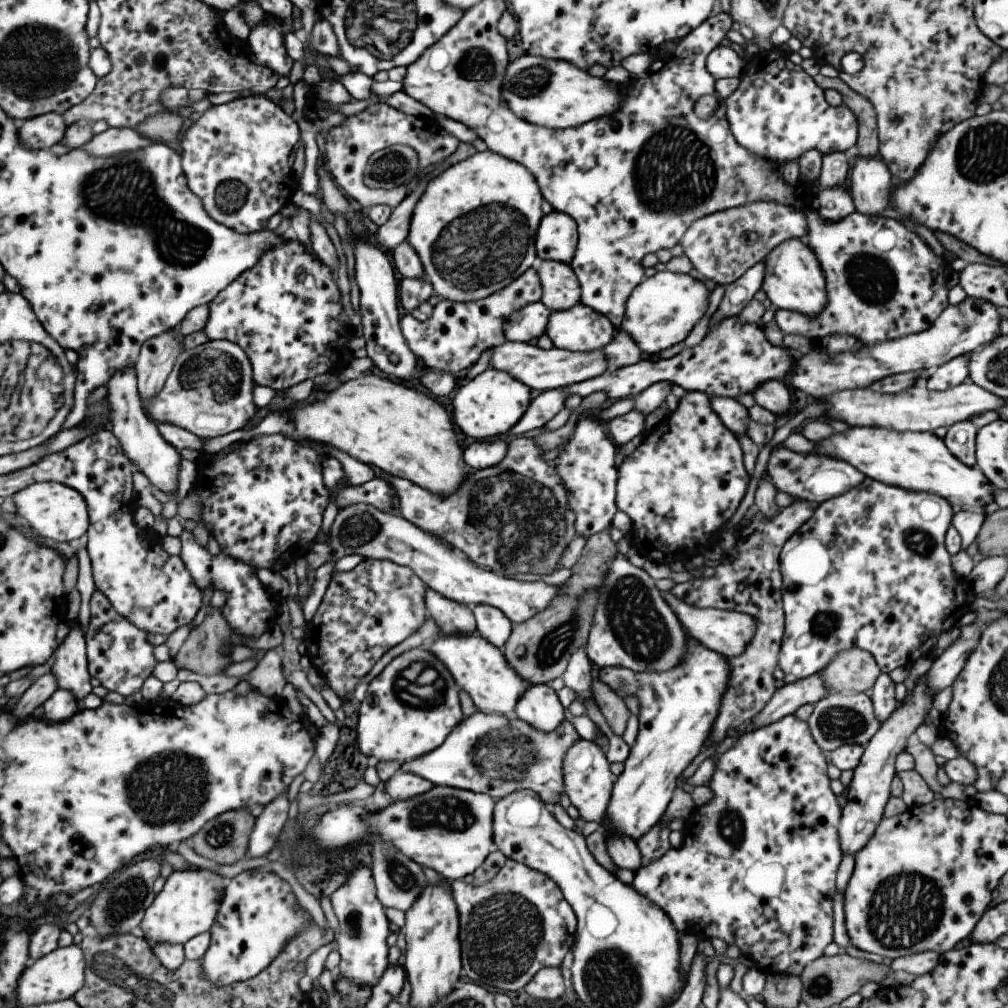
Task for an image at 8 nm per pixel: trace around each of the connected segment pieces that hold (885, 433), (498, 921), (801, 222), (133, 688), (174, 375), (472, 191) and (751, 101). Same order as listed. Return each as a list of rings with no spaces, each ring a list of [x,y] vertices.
[[[850,427],[846,433],[834,433],[830,438],[817,442],[814,453],[822,453],[827,457],[840,458],[858,469],[864,476],[881,483],[903,488],[907,491],[932,493],[941,496],[958,511],[976,511],[984,513],[985,509],[994,508],[994,486],[978,467],[971,467],[956,458],[945,442],[931,432],[915,433],[914,431],[895,431],[884,427]]]
[[[507,859],[500,872],[484,884],[474,885],[469,879],[466,882],[450,883],[459,914],[462,973],[470,980],[480,982],[482,986],[496,986],[500,990],[506,990],[506,993],[524,989],[540,968],[560,967],[566,952],[573,947],[577,927],[576,915],[564,898],[561,888],[545,874]]]
[[[756,201],[695,220],[679,244],[702,277],[726,288],[762,261],[775,246],[793,238],[807,242],[807,222],[802,210],[772,201]]]
[[[96,589],[89,600],[88,616],[90,622],[85,632],[87,644],[87,667],[92,680],[110,692],[118,692],[128,698],[141,690],[144,681],[152,675],[157,661],[146,641],[146,633],[136,628],[129,620],[119,615],[103,592]]]
[[[216,339],[200,346],[183,350],[175,360],[172,372],[167,376],[162,390],[148,405],[142,405],[144,412],[158,423],[170,423],[189,430],[192,434],[206,440],[222,436],[234,430],[242,430],[256,416],[260,408],[254,405],[252,391],[255,387],[251,362],[238,344],[226,339]]]
[[[488,149],[483,152],[476,151],[473,156],[454,165],[450,165],[449,168],[442,171],[440,175],[433,178],[427,184],[425,193],[420,197],[418,204],[416,204],[411,218],[407,241],[420,257],[421,263],[423,264],[424,278],[432,285],[435,299],[442,298],[455,302],[477,301],[494,294],[494,292],[501,291],[509,284],[512,284],[519,276],[522,276],[522,273],[526,272],[530,267],[535,267],[538,261],[538,256],[535,251],[535,238],[540,221],[545,215],[540,208],[544,199],[537,180],[523,164],[510,160],[505,156],[500,156],[498,153]]]
[[[768,47],[762,48],[762,50],[758,52],[758,55],[754,55],[753,58],[750,58],[750,60],[746,62],[738,77],[741,80],[738,88],[727,99],[725,99],[725,115],[729,122],[730,130],[732,131],[734,138],[738,141],[738,144],[741,144],[744,148],[750,150],[750,152],[755,152],[757,155],[771,160],[771,163],[778,168],[783,162],[798,160],[803,153],[810,149],[819,150],[822,154],[840,151],[848,153],[853,151],[858,138],[859,124],[856,115],[852,112],[852,109],[848,108],[844,103],[840,106],[830,106],[825,99],[825,90],[819,84],[816,84],[813,77],[806,72],[801,65],[792,63],[790,61],[789,54],[784,50],[769,49]]]

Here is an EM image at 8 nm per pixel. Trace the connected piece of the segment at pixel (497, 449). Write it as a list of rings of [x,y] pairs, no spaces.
[[[502,438],[493,440],[476,441],[470,444],[463,452],[464,460],[467,464],[467,471],[480,471],[501,463],[506,456],[509,442]]]

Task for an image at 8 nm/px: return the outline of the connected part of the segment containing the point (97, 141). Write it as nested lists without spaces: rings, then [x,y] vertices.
[[[109,127],[106,131],[94,135],[86,144],[83,144],[81,147],[82,150],[86,151],[87,155],[91,157],[100,157],[106,158],[111,156],[116,156],[122,153],[127,153],[130,151],[137,151],[147,146],[150,146],[154,143],[162,142],[153,142],[151,138],[144,136],[143,134],[138,134],[136,129],[128,127]]]

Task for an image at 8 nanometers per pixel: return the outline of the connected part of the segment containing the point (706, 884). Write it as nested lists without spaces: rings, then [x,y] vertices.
[[[786,715],[778,722],[762,728],[748,731],[732,745],[722,756],[718,757],[716,770],[708,786],[714,796],[694,812],[685,822],[683,841],[679,848],[670,850],[658,860],[642,865],[636,872],[632,886],[646,895],[651,903],[657,904],[675,924],[680,934],[695,935],[699,940],[721,938],[729,945],[735,944],[741,954],[750,958],[753,966],[766,976],[770,974],[792,975],[799,977],[809,962],[824,955],[824,948],[833,941],[833,908],[832,899],[836,889],[836,871],[842,860],[842,849],[839,841],[838,827],[841,819],[841,808],[837,796],[832,792],[830,779],[826,774],[826,755],[816,744],[806,721],[798,720],[794,715]]]

